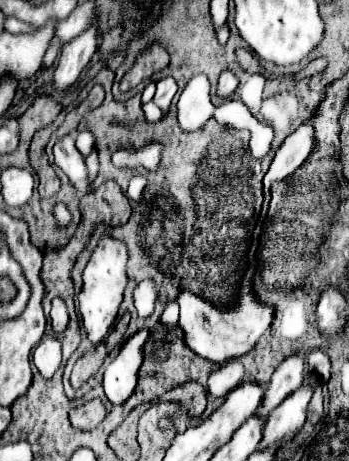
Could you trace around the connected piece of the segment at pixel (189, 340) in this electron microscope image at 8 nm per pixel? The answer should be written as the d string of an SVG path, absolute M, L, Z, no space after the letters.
M181 291L177 303L181 307L181 319L179 319L179 327L183 329L183 341L185 345L199 357L213 361L217 365L221 365L223 361L241 357L245 353L249 353L259 337L271 327L273 323L273 315L275 315L275 307L263 303L263 301L255 301L255 293L249 293L249 307L243 305L241 307L233 307L233 309L217 309L213 303L193 295L191 291Z

